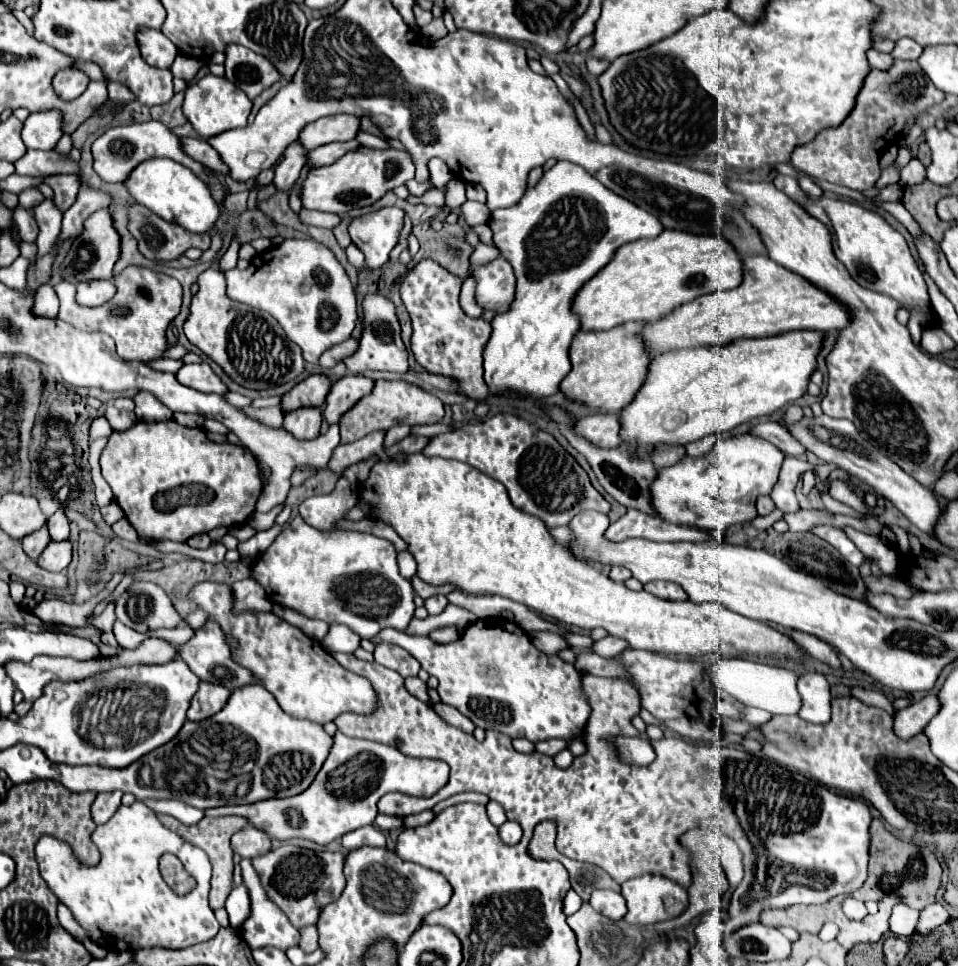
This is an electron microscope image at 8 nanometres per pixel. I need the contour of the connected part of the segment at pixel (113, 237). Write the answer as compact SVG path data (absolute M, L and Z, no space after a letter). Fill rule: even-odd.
M99 210L89 216L85 230L79 238L73 240L71 250L61 266L61 274L67 282L85 282L85 280L109 280L113 278L113 266L121 254L121 236L113 224L109 210Z

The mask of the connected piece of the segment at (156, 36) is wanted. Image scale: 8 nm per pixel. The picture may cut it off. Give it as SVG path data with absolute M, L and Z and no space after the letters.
M157 28L137 30L137 44L139 44L141 56L145 56L147 62L151 62L151 66L155 66L155 68L169 70L177 56L175 44Z

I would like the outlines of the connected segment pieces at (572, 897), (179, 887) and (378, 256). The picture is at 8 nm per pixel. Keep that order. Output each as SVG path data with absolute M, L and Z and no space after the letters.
M569 890L567 896L565 896L565 900L563 900L563 912L565 912L567 916L571 916L571 914L575 914L579 908L581 908L581 898L575 894L575 890Z
M171 854L161 856L161 876L177 894L185 894L196 886L195 878L185 872L181 862Z
M395 206L384 207L349 222L351 242L365 254L369 268L381 268L399 242L405 212Z

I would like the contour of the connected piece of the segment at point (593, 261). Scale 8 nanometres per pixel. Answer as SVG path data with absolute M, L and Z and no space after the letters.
M557 162L551 170L547 170L543 174L543 178L539 180L539 184L535 188L529 188L523 198L509 206L509 208L497 208L491 212L489 216L489 222L487 222L493 230L493 242L497 244L497 248L501 250L501 256L505 260L509 260L509 264L513 266L515 270L515 278L517 278L517 292L515 292L515 300L511 304L511 310L509 314L501 314L501 316L495 316L493 318L493 334L485 346L485 382L491 386L491 390L495 394L503 394L505 390L509 392L519 392L519 394L529 394L533 398L547 398L547 396L553 396L559 392L559 384L561 380L569 374L571 370L571 362L569 362L569 346L571 346L571 340L575 336L575 332L581 328L581 322L579 322L579 316L573 312L573 300L577 296L577 292L583 288L583 284L593 278L615 254L615 250L627 242L635 242L635 240L641 240L641 238L655 238L663 232L663 226L661 226L661 220L659 218L653 218L653 214L649 214L647 210L641 210L639 206L635 206L633 202L613 194L609 188L605 188L599 180L591 178L589 172L585 172L581 166L575 166L573 162Z

